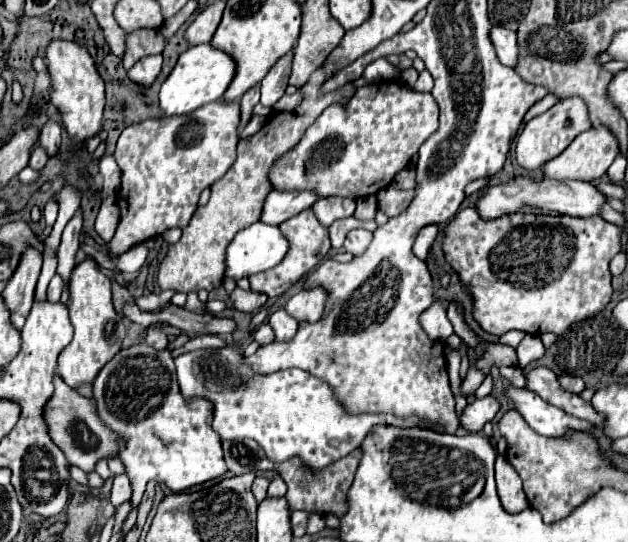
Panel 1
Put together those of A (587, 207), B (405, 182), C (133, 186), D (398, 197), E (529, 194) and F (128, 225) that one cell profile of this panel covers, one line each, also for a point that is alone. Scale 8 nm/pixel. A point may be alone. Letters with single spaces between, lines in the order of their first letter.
A E
B
C F
D

